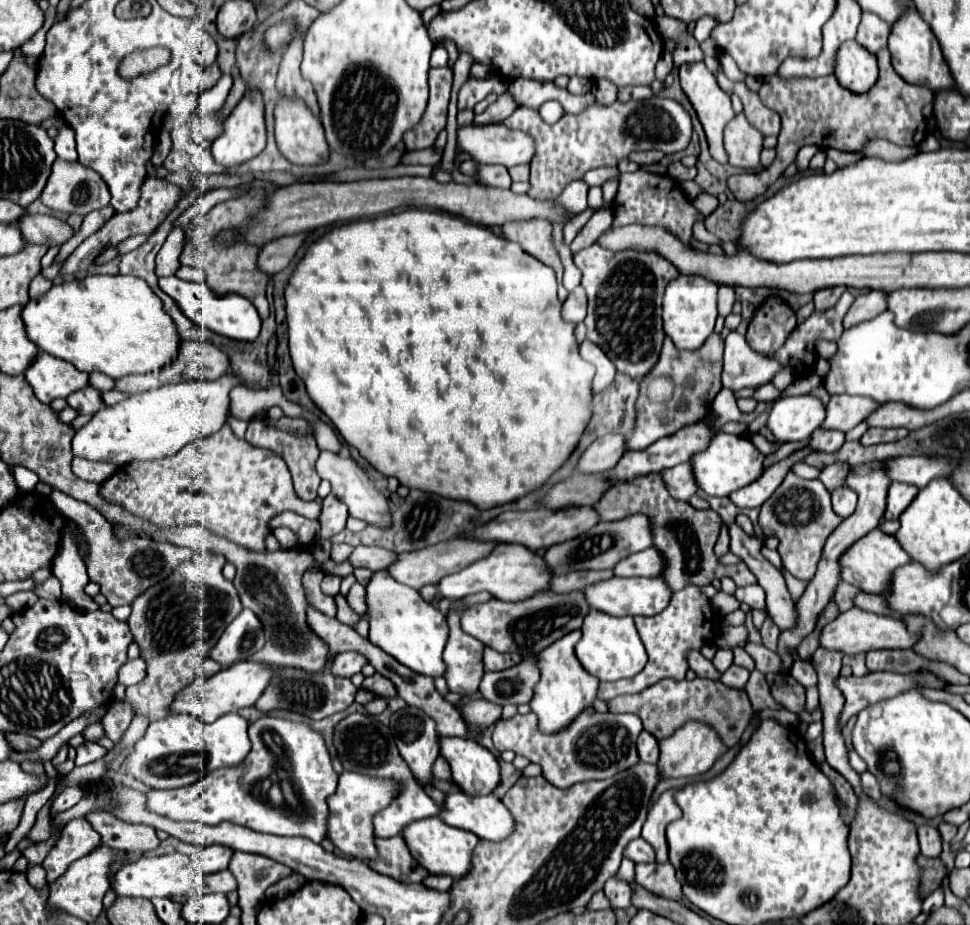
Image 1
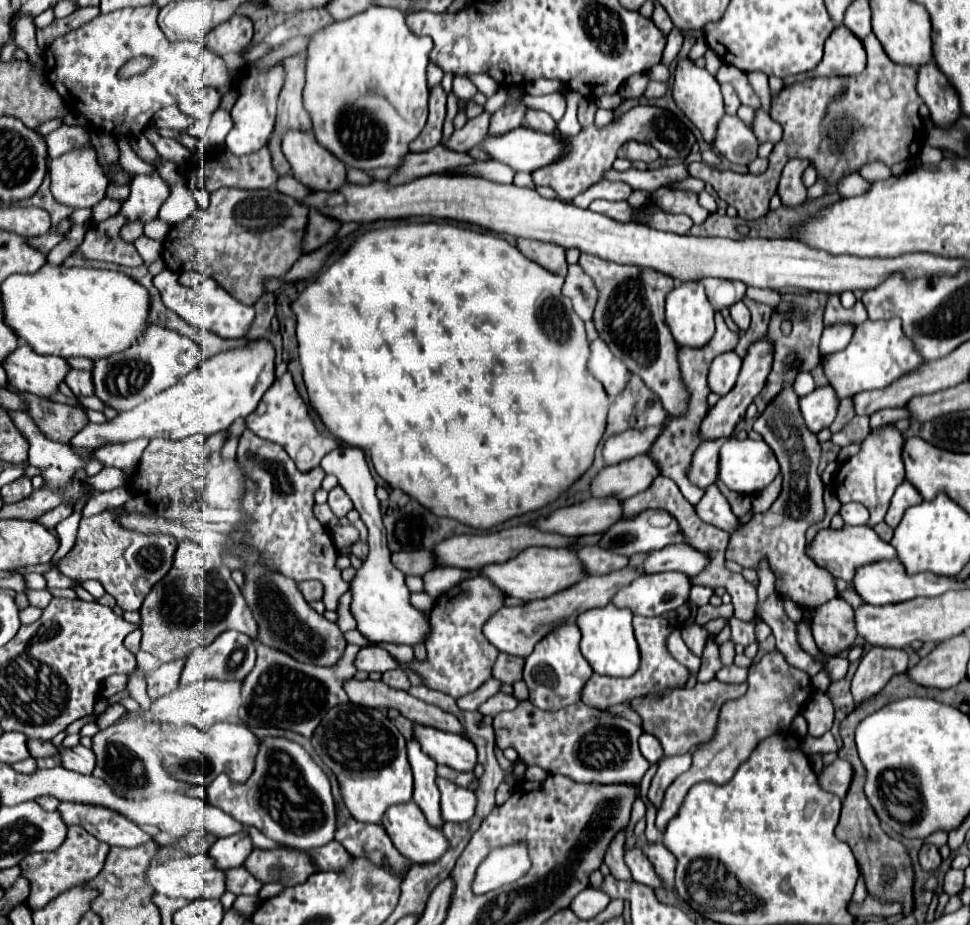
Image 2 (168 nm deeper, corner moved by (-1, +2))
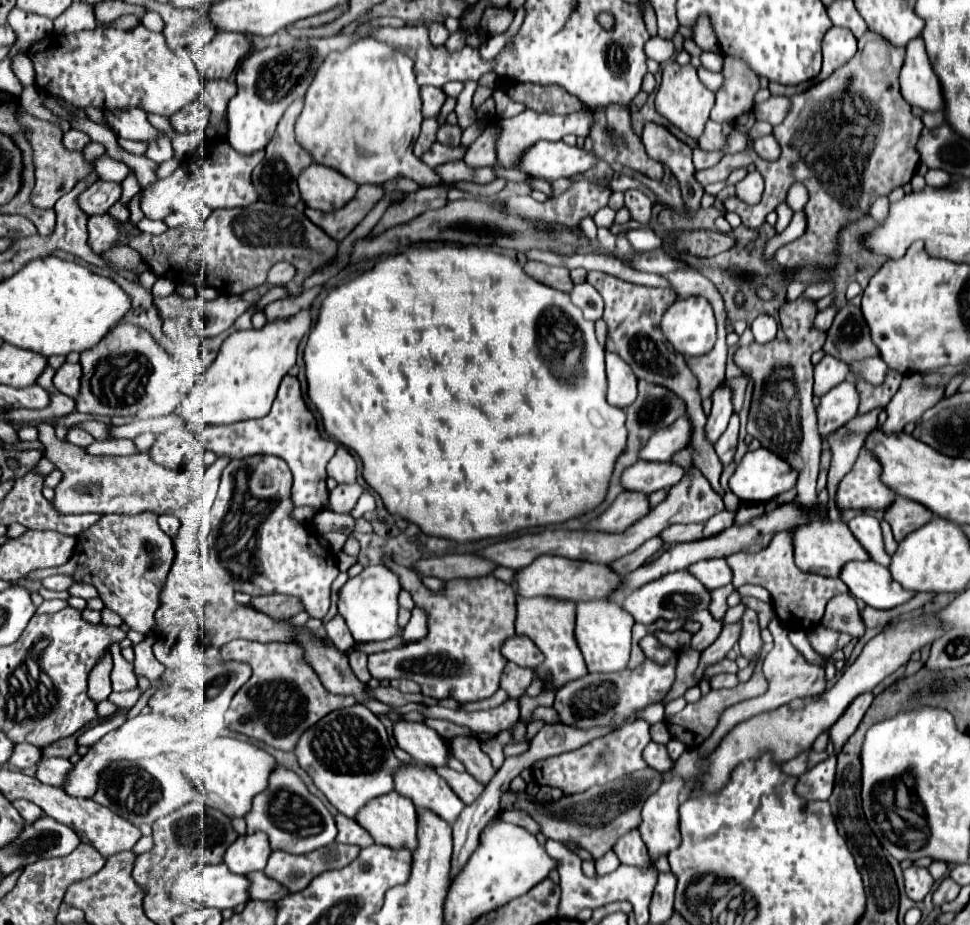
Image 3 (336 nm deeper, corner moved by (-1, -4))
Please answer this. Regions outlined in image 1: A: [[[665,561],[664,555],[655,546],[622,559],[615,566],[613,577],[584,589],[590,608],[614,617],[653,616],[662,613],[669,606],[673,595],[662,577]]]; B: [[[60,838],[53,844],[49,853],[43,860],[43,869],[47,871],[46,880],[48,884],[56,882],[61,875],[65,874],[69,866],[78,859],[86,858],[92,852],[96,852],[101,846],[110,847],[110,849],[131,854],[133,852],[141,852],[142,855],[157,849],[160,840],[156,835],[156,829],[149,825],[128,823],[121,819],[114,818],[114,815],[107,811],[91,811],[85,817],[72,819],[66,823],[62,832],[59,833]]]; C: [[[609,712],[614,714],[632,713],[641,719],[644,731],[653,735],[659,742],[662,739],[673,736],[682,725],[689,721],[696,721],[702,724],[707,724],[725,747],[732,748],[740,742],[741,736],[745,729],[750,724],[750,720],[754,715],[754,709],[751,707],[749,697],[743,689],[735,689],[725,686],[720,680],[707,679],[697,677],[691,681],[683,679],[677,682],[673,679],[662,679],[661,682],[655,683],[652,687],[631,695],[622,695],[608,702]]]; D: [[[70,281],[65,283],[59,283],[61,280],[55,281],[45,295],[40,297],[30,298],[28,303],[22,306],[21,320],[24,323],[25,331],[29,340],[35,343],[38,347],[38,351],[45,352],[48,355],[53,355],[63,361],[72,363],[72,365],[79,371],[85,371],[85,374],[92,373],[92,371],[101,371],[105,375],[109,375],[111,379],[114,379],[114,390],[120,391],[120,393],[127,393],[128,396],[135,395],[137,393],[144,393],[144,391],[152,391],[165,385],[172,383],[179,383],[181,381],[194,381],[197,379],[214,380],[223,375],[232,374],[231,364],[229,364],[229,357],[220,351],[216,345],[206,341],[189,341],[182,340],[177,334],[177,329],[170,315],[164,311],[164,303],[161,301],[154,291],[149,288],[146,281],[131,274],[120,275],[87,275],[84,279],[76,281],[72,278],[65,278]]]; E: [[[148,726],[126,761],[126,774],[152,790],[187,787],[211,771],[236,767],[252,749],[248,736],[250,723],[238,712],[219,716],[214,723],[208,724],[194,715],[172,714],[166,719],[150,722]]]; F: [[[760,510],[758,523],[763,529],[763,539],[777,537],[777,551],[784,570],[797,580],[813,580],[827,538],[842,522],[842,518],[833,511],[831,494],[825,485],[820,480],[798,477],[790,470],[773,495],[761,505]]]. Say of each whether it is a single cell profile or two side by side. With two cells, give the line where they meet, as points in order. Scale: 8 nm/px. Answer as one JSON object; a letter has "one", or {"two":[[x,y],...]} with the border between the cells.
{"A":{"two":[[614,576],[638,576],[661,576]]},"B":{"two":[[83,818],[88,820],[102,843]]},"C":"one","D":{"two":[[181,339],[176,354],[160,368],[148,372],[125,374],[114,380]]},"E":"one","F":"one"}

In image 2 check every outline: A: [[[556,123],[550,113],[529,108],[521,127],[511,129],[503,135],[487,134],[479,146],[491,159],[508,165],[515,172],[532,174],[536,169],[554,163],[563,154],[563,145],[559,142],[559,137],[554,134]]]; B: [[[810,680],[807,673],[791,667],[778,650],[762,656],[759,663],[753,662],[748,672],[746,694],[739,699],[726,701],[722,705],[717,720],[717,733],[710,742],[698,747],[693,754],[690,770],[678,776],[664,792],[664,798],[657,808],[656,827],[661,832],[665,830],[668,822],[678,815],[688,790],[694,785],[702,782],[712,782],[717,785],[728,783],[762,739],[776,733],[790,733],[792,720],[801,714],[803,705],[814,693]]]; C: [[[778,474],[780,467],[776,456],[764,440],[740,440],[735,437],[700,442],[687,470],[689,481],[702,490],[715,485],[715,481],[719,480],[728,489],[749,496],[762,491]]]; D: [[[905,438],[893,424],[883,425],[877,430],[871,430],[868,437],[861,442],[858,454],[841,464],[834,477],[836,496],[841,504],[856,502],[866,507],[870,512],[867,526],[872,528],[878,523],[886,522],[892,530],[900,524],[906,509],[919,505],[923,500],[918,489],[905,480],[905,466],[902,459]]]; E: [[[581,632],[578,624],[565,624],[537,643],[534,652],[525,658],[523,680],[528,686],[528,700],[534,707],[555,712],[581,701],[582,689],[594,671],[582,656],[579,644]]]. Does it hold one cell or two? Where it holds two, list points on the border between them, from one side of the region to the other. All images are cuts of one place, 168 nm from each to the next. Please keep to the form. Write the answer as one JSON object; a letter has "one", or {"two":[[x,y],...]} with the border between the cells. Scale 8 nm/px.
{"A":{"two":[[522,126],[538,130],[553,133]]},"B":"one","C":{"two":[[724,440],[718,451],[717,479]]},"D":{"two":[[905,480],[893,491],[889,507],[883,519]]},"E":"one"}

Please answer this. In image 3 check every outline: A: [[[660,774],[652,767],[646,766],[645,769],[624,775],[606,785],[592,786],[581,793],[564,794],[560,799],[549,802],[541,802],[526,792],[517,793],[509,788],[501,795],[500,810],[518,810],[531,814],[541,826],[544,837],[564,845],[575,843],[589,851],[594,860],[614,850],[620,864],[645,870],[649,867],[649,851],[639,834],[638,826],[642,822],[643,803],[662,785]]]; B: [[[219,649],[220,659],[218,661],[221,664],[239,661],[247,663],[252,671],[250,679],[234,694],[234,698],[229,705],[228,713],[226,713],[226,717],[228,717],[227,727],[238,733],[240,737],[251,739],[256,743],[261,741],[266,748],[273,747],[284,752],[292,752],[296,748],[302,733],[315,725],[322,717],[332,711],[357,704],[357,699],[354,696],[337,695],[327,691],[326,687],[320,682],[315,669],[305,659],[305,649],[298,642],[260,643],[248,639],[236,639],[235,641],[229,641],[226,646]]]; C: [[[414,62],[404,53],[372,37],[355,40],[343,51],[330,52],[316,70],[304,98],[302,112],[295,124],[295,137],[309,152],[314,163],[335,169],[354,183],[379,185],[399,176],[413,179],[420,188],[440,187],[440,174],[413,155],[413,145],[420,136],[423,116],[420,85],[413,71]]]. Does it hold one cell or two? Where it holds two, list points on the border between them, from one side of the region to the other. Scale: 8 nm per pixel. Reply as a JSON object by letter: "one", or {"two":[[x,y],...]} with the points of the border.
{"A":{"two":[[637,828],[630,829],[624,833],[613,844],[612,849]]},"B":"one","C":"one"}

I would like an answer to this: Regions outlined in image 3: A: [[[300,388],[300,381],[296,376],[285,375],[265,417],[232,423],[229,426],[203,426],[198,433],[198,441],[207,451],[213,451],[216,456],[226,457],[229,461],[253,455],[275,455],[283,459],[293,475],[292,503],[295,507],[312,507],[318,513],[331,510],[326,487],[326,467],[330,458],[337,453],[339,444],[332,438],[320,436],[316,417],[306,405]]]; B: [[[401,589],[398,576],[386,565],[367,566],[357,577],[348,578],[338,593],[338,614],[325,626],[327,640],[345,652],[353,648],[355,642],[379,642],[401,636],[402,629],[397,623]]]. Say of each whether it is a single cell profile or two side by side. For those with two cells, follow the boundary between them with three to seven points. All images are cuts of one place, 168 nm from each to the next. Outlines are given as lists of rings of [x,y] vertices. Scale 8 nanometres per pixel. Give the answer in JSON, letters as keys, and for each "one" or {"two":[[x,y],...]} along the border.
{"A":"one","B":{"two":[[338,613],[347,627],[355,641]]}}

